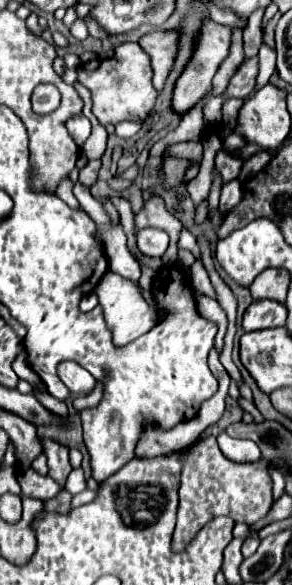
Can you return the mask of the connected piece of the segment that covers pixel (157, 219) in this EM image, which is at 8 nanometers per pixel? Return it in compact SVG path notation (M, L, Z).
M148 198L146 206L136 214L134 218L134 234L140 232L142 228L160 228L164 230L168 236L170 236L170 246L168 246L168 252L164 256L164 264L176 264L178 262L178 238L180 238L180 230L182 230L182 224L180 220L170 214L164 206L164 200L162 198Z

